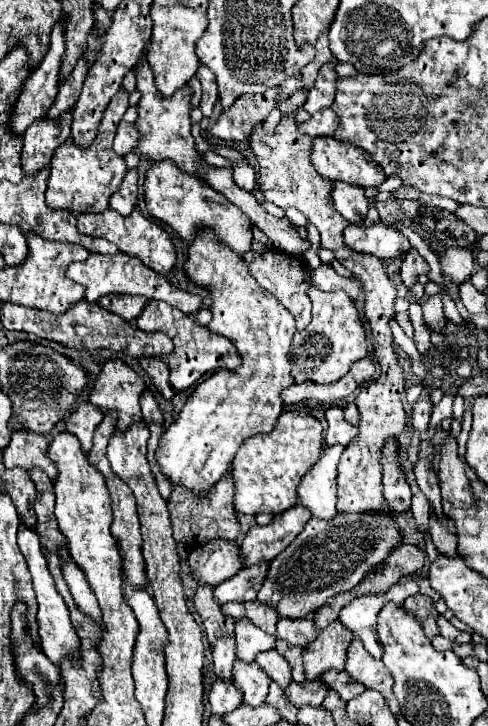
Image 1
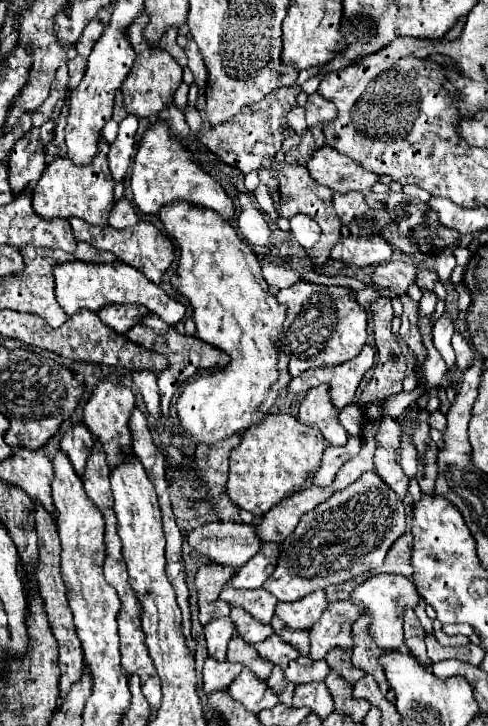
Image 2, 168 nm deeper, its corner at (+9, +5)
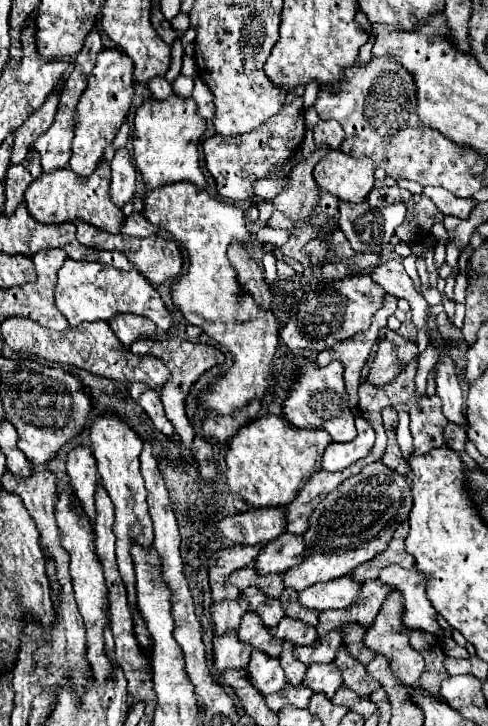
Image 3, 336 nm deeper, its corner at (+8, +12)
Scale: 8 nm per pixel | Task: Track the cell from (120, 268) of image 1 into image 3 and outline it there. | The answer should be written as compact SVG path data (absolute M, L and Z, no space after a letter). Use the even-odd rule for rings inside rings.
M66 260L58 272L56 306L66 316L70 328L76 328L80 322L110 322L118 314L144 316L152 320L160 330L168 330L172 326L172 314L164 306L160 294L138 270L118 272L118 268L102 268L102 264Z

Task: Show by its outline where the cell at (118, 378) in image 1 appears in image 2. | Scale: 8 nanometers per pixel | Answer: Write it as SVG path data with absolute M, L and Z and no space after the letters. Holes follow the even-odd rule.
M107 379L99 381L99 385L93 389L89 401L85 403L83 423L89 427L89 431L95 435L95 439L101 441L111 467L113 467L113 463L117 463L117 451L121 447L125 447L125 451L131 451L131 435L129 435L127 421L129 421L133 407L135 407L135 395L131 393L131 389L129 387L125 389L123 385L115 385Z

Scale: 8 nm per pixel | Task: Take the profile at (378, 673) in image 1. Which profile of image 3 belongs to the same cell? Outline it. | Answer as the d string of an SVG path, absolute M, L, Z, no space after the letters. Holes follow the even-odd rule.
M394 590L388 598L386 598L386 604L382 604L374 624L368 628L368 634L364 638L364 644L366 648L374 650L376 654L384 654L384 656L390 656L392 660L392 672L394 676L398 676L398 680L402 680L406 686L414 688L414 684L418 682L418 678L422 676L424 672L424 660L420 656L420 652L416 652L412 646L410 646L410 628L404 626L402 622L402 612L404 612L404 598L402 598L402 592Z

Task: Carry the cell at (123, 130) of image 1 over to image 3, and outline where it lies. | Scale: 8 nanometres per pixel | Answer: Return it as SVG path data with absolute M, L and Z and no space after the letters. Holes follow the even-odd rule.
M118 150L114 154L110 168L112 168L110 198L118 208L122 208L126 202L132 200L134 190L136 190L136 168L130 160L128 150Z

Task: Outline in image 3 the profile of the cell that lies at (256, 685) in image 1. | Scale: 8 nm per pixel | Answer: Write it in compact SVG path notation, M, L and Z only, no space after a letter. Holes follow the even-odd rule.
M252 610L244 614L238 634L240 634L242 642L248 642L256 650L264 650L270 656L280 656L280 652L282 652L282 640L272 636L270 630L264 626L262 618Z

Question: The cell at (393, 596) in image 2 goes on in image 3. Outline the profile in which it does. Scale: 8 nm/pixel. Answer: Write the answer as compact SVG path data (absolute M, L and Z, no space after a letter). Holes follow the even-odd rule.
M386 566L380 572L380 580L384 584L394 586L404 594L404 624L410 628L420 628L430 634L440 630L436 616L438 612L430 604L426 596L428 578L422 572L406 570L400 566Z

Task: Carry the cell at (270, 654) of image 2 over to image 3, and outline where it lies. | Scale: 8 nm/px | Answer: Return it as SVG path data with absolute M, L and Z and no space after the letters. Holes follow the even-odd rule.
M284 616L276 628L272 628L274 636L290 640L294 646L310 646L318 640L318 632L314 626L304 624L300 620L294 620L290 616Z

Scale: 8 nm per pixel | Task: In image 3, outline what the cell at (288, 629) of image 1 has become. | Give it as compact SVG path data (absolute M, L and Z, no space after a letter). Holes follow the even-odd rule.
M352 574L340 576L326 584L314 584L300 592L300 602L318 612L330 608L348 608L360 594L362 582L356 582Z

